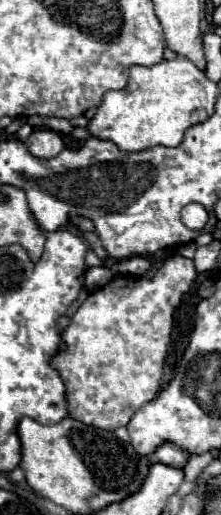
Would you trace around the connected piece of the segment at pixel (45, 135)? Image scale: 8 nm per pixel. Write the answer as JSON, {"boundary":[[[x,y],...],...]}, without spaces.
{"boundary":[[[35,129],[27,139],[25,139],[27,149],[31,151],[31,155],[39,157],[39,159],[51,159],[57,157],[63,151],[63,139],[57,131],[51,129]]]}

